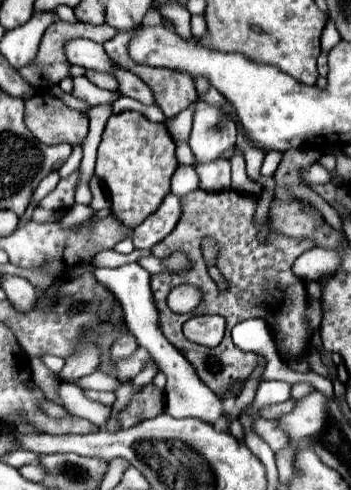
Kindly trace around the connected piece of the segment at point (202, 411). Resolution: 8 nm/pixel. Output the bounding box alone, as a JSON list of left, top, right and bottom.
[95,263,225,423]

